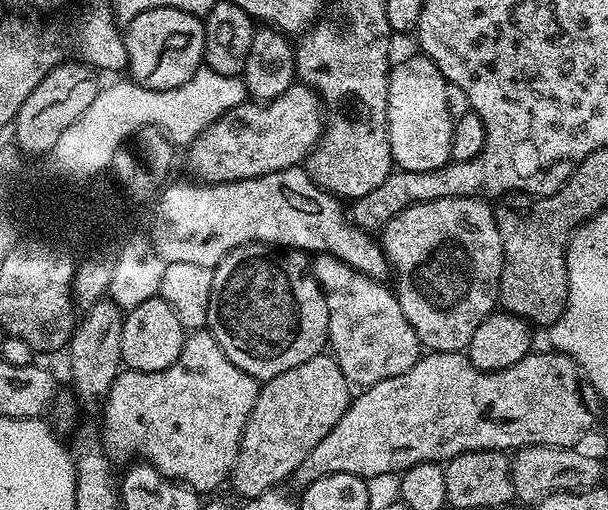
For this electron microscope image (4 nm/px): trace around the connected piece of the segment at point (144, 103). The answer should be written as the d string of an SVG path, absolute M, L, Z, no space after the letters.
M208 69L196 71L191 77L191 81L183 81L175 89L147 89L140 87L132 81L125 83L113 83L110 87L102 86L98 90L95 101L91 101L91 106L83 112L83 117L79 117L81 127L68 127L63 129L59 137L61 147L57 147L57 155L61 155L61 167L65 171L73 171L73 175L89 175L89 171L94 171L97 176L101 175L97 167L105 171L112 164L114 155L126 146L125 139L132 140L139 129L144 127L158 127L175 145L188 145L203 133L223 113L235 109L235 105L246 102L244 78L235 75L224 75L215 73Z

